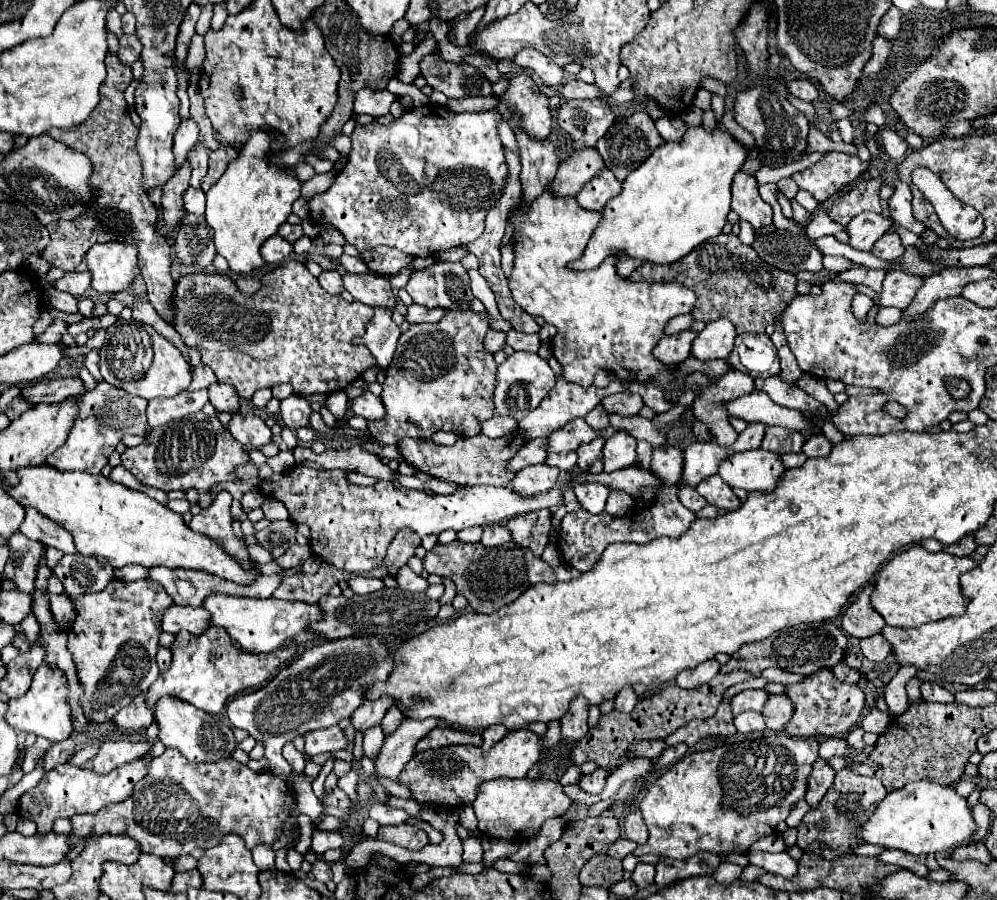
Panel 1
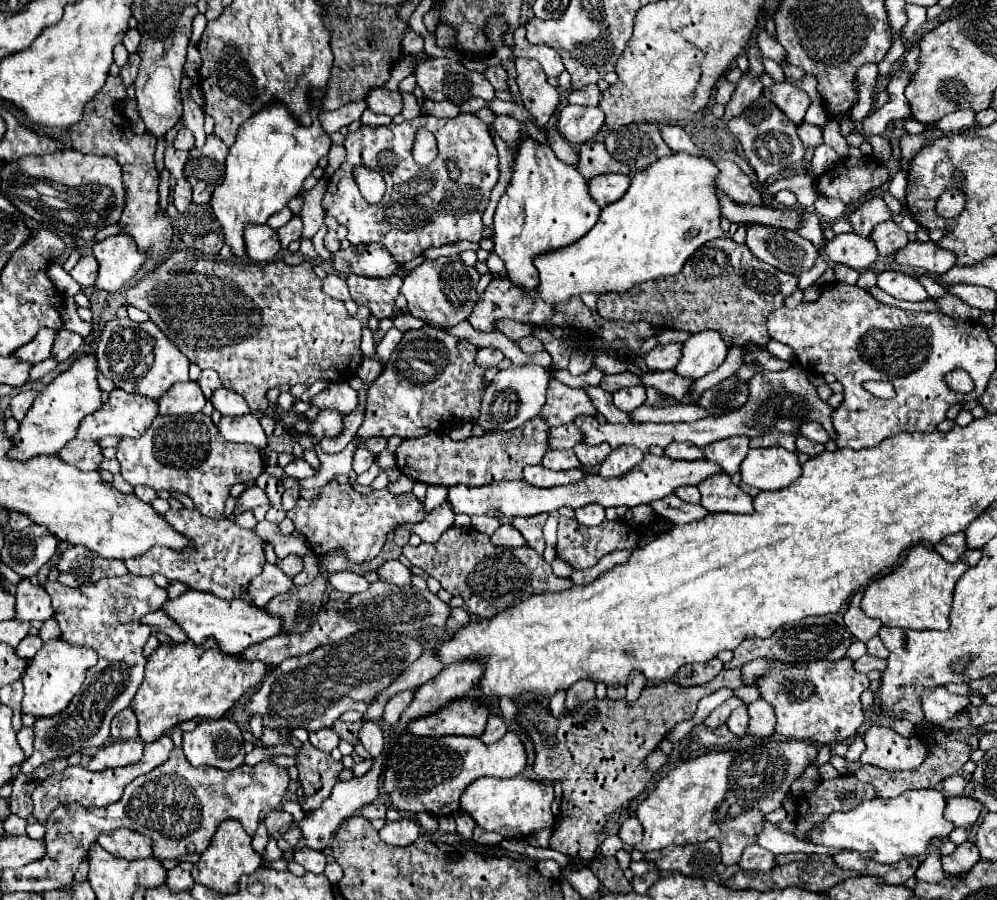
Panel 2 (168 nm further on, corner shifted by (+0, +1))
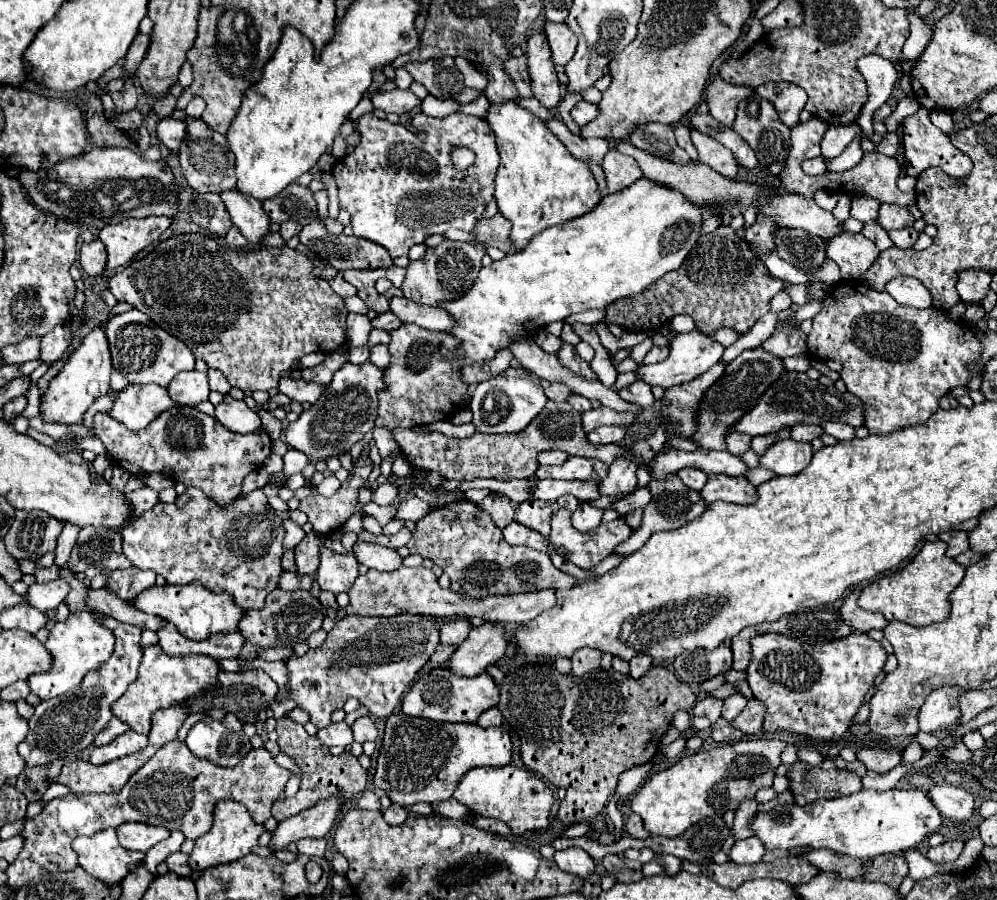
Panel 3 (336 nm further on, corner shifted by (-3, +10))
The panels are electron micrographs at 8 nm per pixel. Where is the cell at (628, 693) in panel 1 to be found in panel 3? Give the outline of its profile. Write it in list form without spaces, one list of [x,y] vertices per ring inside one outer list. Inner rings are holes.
[[[636,655],[630,661],[630,677],[632,679],[640,679],[650,667],[652,667],[652,659],[648,659],[646,655]]]

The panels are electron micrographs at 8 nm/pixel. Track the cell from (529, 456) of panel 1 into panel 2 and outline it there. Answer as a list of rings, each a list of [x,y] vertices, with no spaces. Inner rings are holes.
[[[575,422],[567,424],[567,426],[557,426],[551,430],[549,434],[549,444],[553,450],[563,448],[563,450],[571,450],[575,444],[579,444],[583,438],[583,432],[577,428]]]

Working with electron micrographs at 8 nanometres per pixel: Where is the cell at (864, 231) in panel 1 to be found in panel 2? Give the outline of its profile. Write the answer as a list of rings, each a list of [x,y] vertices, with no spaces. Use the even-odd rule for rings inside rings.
[[[849,232],[849,234],[839,234],[833,240],[829,240],[825,246],[825,254],[831,262],[843,264],[861,272],[861,270],[867,270],[875,262],[877,248],[873,240],[865,240],[863,236]]]

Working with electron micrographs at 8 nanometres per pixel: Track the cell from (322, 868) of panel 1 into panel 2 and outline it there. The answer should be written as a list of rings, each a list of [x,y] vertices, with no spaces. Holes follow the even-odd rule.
[[[295,848],[295,862],[299,862],[307,872],[313,874],[321,874],[325,870],[325,854],[317,852],[317,850],[309,850],[309,848]]]

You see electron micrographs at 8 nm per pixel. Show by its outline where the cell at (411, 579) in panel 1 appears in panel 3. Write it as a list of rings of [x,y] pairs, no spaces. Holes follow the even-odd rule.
[[[358,543],[354,545],[354,555],[358,563],[378,569],[378,571],[396,571],[396,567],[402,567],[402,557],[398,551],[382,547],[382,545],[372,545],[372,543]]]

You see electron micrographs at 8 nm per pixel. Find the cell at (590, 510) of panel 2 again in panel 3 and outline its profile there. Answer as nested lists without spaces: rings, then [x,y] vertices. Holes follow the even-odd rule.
[[[580,503],[580,507],[572,513],[572,525],[578,531],[592,531],[600,525],[604,511],[590,505],[590,503]]]

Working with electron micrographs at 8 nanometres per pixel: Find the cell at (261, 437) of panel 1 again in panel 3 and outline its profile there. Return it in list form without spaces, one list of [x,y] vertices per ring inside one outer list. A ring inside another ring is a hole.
[[[230,395],[216,407],[216,419],[234,433],[252,433],[260,429],[260,417],[248,409],[244,401],[234,401]]]

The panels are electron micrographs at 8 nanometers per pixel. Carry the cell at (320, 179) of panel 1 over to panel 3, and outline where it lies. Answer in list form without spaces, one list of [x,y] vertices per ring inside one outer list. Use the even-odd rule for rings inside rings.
[[[326,191],[314,193],[314,199],[316,199],[316,207],[318,207],[318,217],[316,217],[310,225],[302,227],[302,231],[300,231],[300,235],[298,235],[300,243],[302,243],[306,249],[318,253],[318,257],[328,259],[328,263],[330,263],[334,269],[338,269],[340,273],[346,271],[346,269],[378,269],[378,267],[390,267],[390,265],[392,265],[392,257],[390,257],[388,251],[384,251],[384,247],[380,247],[378,243],[372,243],[372,241],[368,241],[368,239],[356,237],[355,235],[346,236],[344,233],[337,236],[330,235],[330,233],[326,231],[326,227],[324,227],[324,219],[326,219],[326,215],[328,215],[328,195],[326,195]]]

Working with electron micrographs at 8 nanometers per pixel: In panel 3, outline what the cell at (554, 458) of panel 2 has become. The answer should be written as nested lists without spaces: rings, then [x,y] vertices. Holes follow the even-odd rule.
[[[542,451],[538,455],[538,461],[540,461],[540,465],[560,465],[568,457],[570,455],[564,455],[564,451]]]

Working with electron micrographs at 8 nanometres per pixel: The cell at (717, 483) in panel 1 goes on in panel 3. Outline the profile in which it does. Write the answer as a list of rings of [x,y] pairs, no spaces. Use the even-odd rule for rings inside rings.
[[[710,475],[704,489],[700,491],[706,503],[728,501],[728,503],[754,503],[758,499],[756,487],[748,483],[744,477],[730,475]]]

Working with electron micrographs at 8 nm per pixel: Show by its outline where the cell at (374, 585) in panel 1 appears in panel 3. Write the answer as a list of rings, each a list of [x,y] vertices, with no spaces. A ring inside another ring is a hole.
[[[328,547],[320,551],[320,567],[316,571],[316,581],[322,589],[332,593],[350,591],[352,583],[358,577],[358,561],[352,553],[338,555]]]

